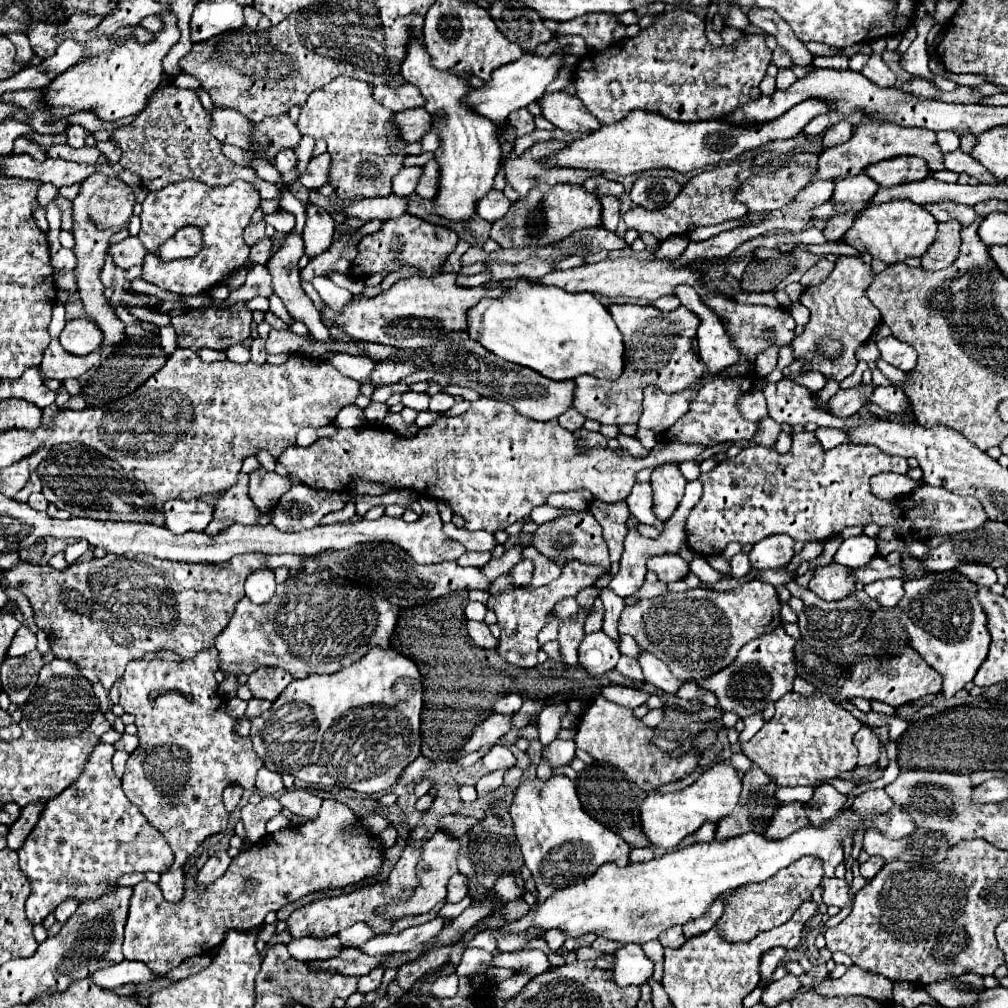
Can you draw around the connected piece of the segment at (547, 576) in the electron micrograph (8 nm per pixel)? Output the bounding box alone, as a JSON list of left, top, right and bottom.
[523,545,561,589]

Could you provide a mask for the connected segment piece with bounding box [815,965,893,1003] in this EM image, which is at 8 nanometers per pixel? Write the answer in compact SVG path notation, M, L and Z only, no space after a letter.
M857 965L849 967L841 979L831 981L831 989L823 989L823 983L815 987L815 993L823 997L839 997L839 995L867 995L879 1003L893 1001L893 981L883 975L873 975L869 971L859 969Z

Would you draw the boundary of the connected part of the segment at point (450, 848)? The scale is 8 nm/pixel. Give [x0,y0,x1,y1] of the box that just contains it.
[377,829,461,919]

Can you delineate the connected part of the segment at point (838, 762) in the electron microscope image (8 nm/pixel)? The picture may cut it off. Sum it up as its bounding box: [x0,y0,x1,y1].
[743,691,861,787]

